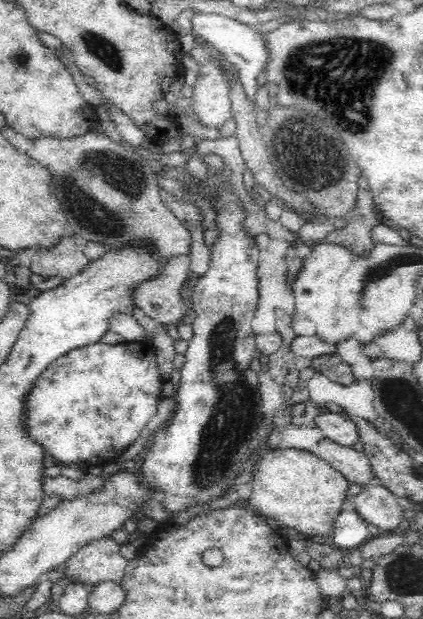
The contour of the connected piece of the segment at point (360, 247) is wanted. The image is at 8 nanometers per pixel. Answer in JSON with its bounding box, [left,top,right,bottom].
[324,190,381,255]

